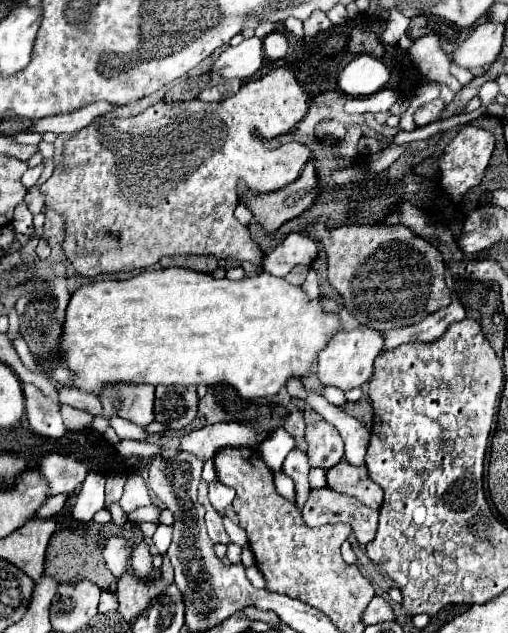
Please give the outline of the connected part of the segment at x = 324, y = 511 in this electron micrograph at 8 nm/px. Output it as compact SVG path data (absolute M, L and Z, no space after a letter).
M328 487L310 489L302 517L310 527L320 527L326 523L348 523L362 545L372 541L378 525L378 511Z

